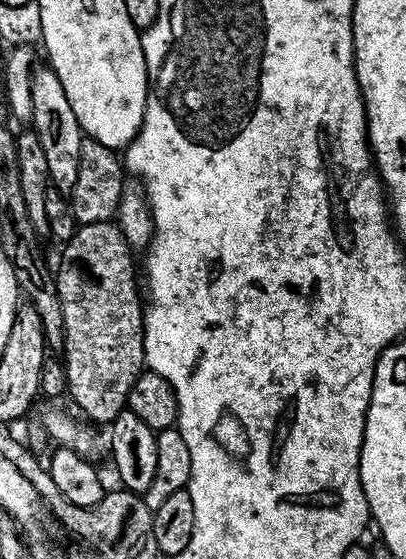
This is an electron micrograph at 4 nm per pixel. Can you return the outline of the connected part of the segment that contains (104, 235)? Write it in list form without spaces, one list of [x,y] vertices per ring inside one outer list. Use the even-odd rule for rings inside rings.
[[[110,220],[100,222],[99,224],[87,224],[86,226],[78,225],[74,235],[64,243],[61,254],[61,271],[56,271],[57,291],[59,292],[59,304],[63,308],[63,320],[65,321],[65,348],[63,357],[65,357],[65,378],[69,381],[69,394],[73,397],[73,402],[82,410],[80,413],[84,415],[90,423],[105,422],[104,424],[112,424],[115,416],[119,416],[122,410],[126,409],[129,393],[135,384],[135,380],[146,369],[145,365],[145,319],[143,317],[143,306],[141,310],[141,298],[143,302],[143,294],[137,291],[137,270],[133,267],[133,257],[135,251],[130,246],[129,241],[125,238],[121,227],[116,221]]]

